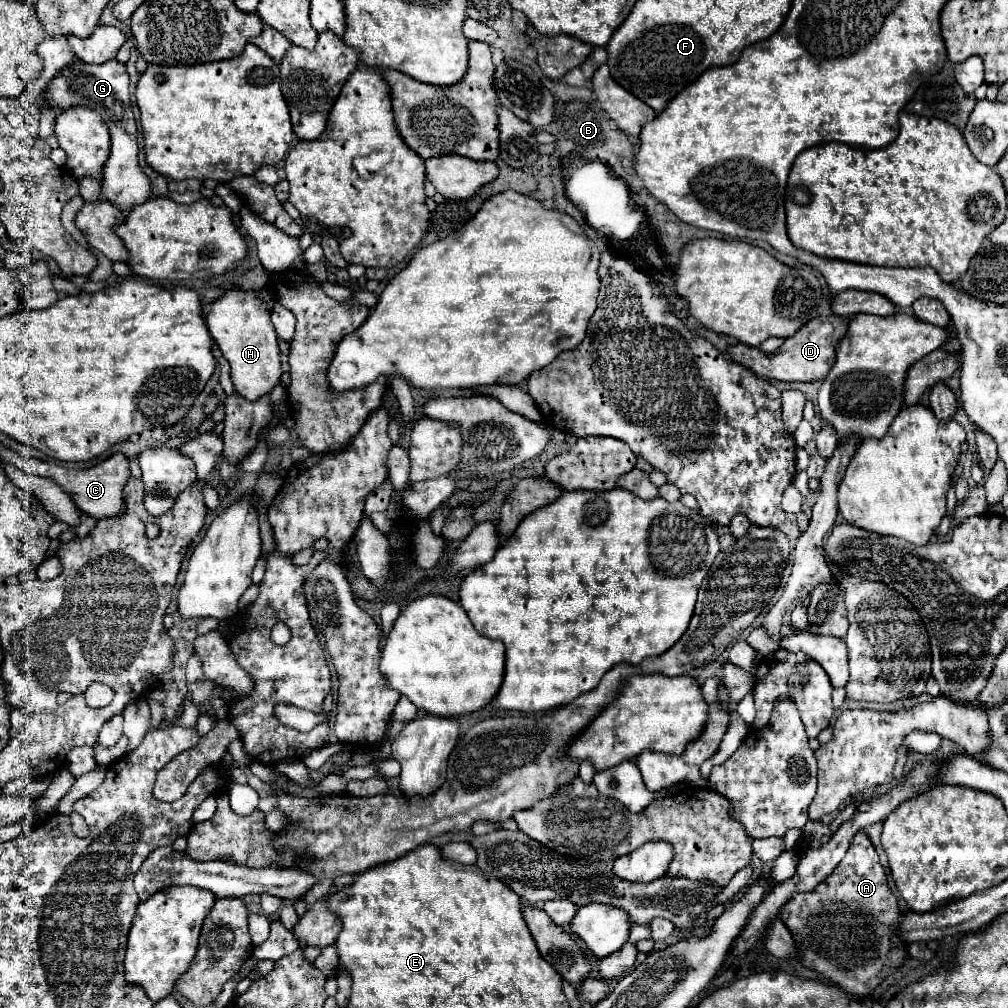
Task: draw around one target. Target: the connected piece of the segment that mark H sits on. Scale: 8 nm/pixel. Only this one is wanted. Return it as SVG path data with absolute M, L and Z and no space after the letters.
M227 290L223 292L223 298L211 304L211 312L207 316L207 328L231 366L231 382L235 392L245 400L259 400L261 396L269 394L281 382L283 374L277 336L263 300L265 294L267 290Z

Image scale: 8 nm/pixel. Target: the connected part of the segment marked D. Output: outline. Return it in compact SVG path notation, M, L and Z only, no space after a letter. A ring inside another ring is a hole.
M837 314L817 316L809 320L795 336L787 338L787 350L765 354L759 348L737 344L729 348L729 356L731 360L743 364L745 368L749 368L751 372L755 372L759 378L765 378L765 380L783 380L783 382L823 380L835 362L835 350L847 332L847 322L849 318L843 318ZM831 340L833 340L833 346L831 346Z

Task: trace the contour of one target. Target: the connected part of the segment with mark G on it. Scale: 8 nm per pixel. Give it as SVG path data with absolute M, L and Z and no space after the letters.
M75 60L75 64L67 68L67 72L63 72L63 76L55 80L55 84L51 84L51 100L59 104L59 110L83 104L95 112L101 112L109 130L113 132L113 154L109 154L101 174L101 194L107 202L115 206L133 208L153 196L151 180L139 166L137 124L133 118L131 98L129 98L129 74L123 64L111 60L107 64L95 66L95 64L81 64L81 60Z

